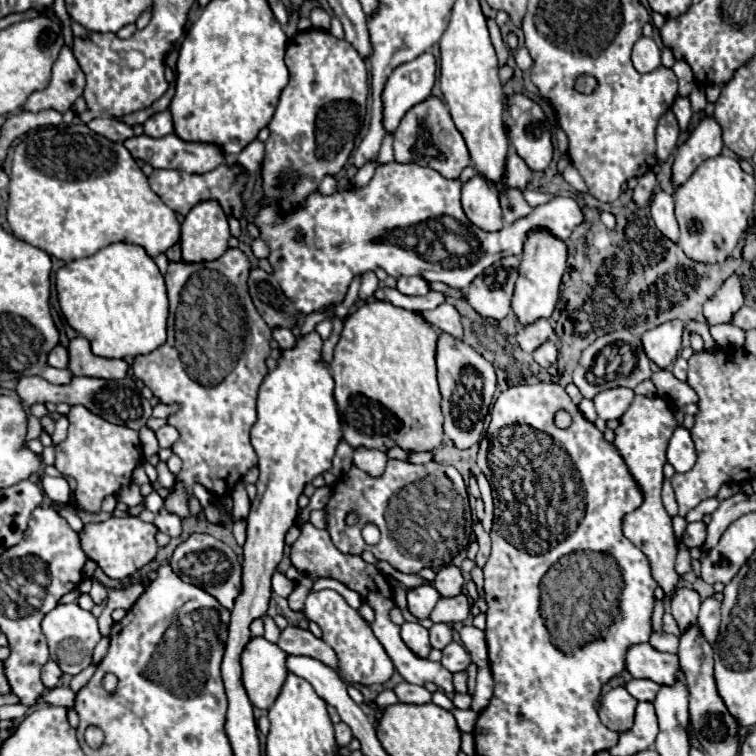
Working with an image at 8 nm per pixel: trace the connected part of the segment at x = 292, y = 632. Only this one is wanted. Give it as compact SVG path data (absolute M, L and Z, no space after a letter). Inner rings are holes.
M288 625L278 639L278 647L288 655L308 655L308 657L314 657L334 669L338 667L336 653L322 639L312 635L312 631L308 631L308 629Z

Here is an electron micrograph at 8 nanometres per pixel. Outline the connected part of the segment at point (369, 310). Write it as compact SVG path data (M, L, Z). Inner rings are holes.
M368 301L346 319L334 349L330 373L336 383L334 397L344 421L344 441L350 447L432 451L440 445L444 417L440 413L434 365L436 343L438 331L422 313L396 307L390 301ZM360 395L380 405L360 405Z

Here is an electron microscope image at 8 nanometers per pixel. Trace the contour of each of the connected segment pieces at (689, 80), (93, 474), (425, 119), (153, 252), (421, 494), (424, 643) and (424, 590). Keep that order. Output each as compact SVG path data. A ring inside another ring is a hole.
M676 59L672 71L674 71L676 77L678 77L678 85L680 85L678 95L688 95L688 93L692 91L692 87L696 85L696 81L694 81L694 73L692 73L690 65L686 65L686 61L678 61L678 59Z
M74 405L68 413L70 419L70 427L68 427L68 437L58 443L54 447L56 451L56 461L54 467L64 475L76 481L76 489L72 491L74 495L74 503L84 509L90 515L98 515L102 509L102 501L108 495L116 495L124 485L132 483L132 471L142 463L142 447L140 447L140 439L138 439L138 431L124 427L124 425L114 425L108 423L106 419L90 413L84 405Z
M428 97L404 115L398 129L394 131L394 159L398 163L418 163L432 167L448 179L458 179L462 169L470 165L468 147L456 129L446 105L438 97Z
M84 123L36 129L22 137L12 157L6 219L16 239L66 263L90 257L98 249L116 241L142 245L150 257L156 257L180 239L180 223L176 221L176 213L150 189L148 179L128 149L122 143L112 143L106 137L96 135Z
M390 459L384 475L378 479L352 467L344 479L334 485L334 493L324 509L334 545L354 555L372 551L376 559L388 561L402 573L418 573L424 567L438 571L450 565L468 545L468 533L472 529L468 495L460 475L456 481L450 479L448 489L442 491L442 481L436 481L434 473L446 473L446 467L428 473L426 465ZM346 513L358 513L358 525L346 525ZM366 523L376 523L380 527L382 539L378 545L368 545L362 539L360 531Z
M404 623L402 627L402 639L404 643L418 655L418 657L428 657L430 653L430 641L428 641L428 629L422 627L420 623Z
M420 585L408 591L408 609L416 619L428 619L434 605L438 603L440 593L432 585Z

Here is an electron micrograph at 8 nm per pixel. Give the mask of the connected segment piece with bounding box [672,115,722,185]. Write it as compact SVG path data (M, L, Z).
M704 115L696 129L690 133L688 141L678 147L674 167L672 167L672 183L684 183L692 171L706 159L720 155L722 151L722 129L714 115Z

